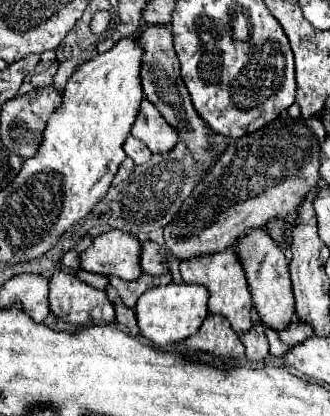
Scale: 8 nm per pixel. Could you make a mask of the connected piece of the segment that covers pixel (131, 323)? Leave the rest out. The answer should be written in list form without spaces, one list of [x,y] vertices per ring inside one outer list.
[[[120,299],[114,301],[114,309],[116,309],[116,325],[122,327],[126,333],[130,335],[138,335],[138,327],[136,327],[136,317],[134,317],[134,309],[128,309]]]

